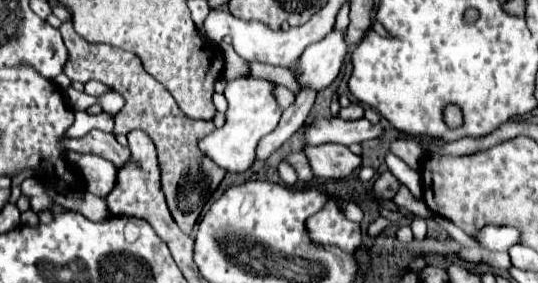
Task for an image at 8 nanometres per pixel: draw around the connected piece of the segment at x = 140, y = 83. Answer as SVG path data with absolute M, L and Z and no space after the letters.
M62 23L60 33L70 53L70 59L64 67L64 75L80 83L86 83L90 79L102 81L126 97L124 109L114 115L116 123L114 133L126 135L132 129L142 129L150 135L150 139L158 149L158 161L162 169L162 189L170 213L174 221L180 225L180 229L184 233L190 233L202 207L210 199L210 193L216 191L222 177L226 175L226 171L220 169L216 163L210 163L208 157L204 157L196 145L202 137L214 131L214 123L186 117L180 111L178 103L172 99L172 95L164 89L164 85L144 71L144 65L138 55L112 45L96 45L96 43L92 45L74 31L72 23Z

